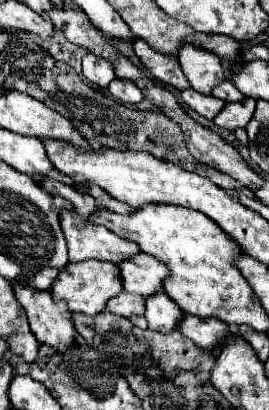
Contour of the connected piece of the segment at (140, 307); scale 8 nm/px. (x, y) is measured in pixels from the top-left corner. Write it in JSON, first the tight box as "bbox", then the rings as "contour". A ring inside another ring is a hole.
{"bbox":[106,292,146,318],"contour":[[[122,292],[122,294],[114,296],[114,300],[108,300],[106,310],[116,316],[134,318],[134,316],[144,316],[144,304],[146,304],[146,300],[142,296]]]}

